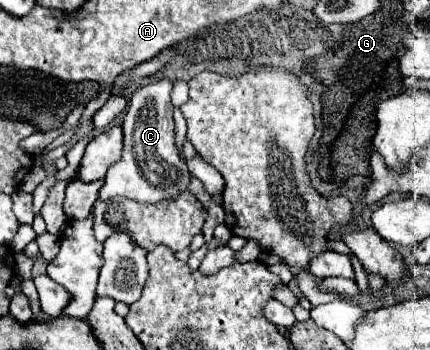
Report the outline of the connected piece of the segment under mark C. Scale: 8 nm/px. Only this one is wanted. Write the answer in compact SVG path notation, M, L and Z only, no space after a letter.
M159 79L133 93L123 121L123 153L121 159L109 167L97 201L127 197L139 203L159 203L187 189L191 173L175 147L171 87L171 81Z

